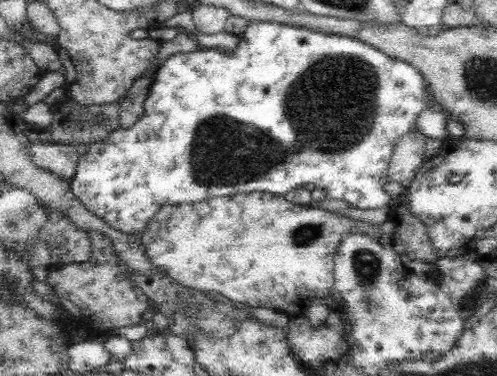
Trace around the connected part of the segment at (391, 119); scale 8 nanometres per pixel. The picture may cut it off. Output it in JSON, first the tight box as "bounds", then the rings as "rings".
{"bounds":[70,20,465,237],"rings":[[[253,20],[233,49],[232,59],[222,58],[217,49],[201,48],[193,52],[177,52],[165,62],[157,64],[147,96],[143,102],[144,114],[129,128],[117,126],[107,137],[96,139],[87,146],[86,153],[79,156],[75,174],[70,180],[71,192],[75,198],[94,216],[101,218],[109,227],[127,235],[141,237],[148,227],[148,222],[156,212],[167,205],[193,204],[215,197],[233,196],[239,193],[269,192],[273,195],[285,195],[297,186],[320,188],[327,198],[344,200],[349,207],[359,210],[375,210],[385,206],[391,196],[383,188],[381,179],[388,174],[394,144],[411,130],[417,118],[427,110],[440,110],[444,114],[445,138],[461,139],[465,136],[464,124],[455,121],[451,113],[445,110],[433,97],[431,86],[422,74],[408,62],[391,58],[374,46],[344,34],[330,34],[320,30],[311,30],[303,26],[285,24],[284,22],[260,22]]]}

